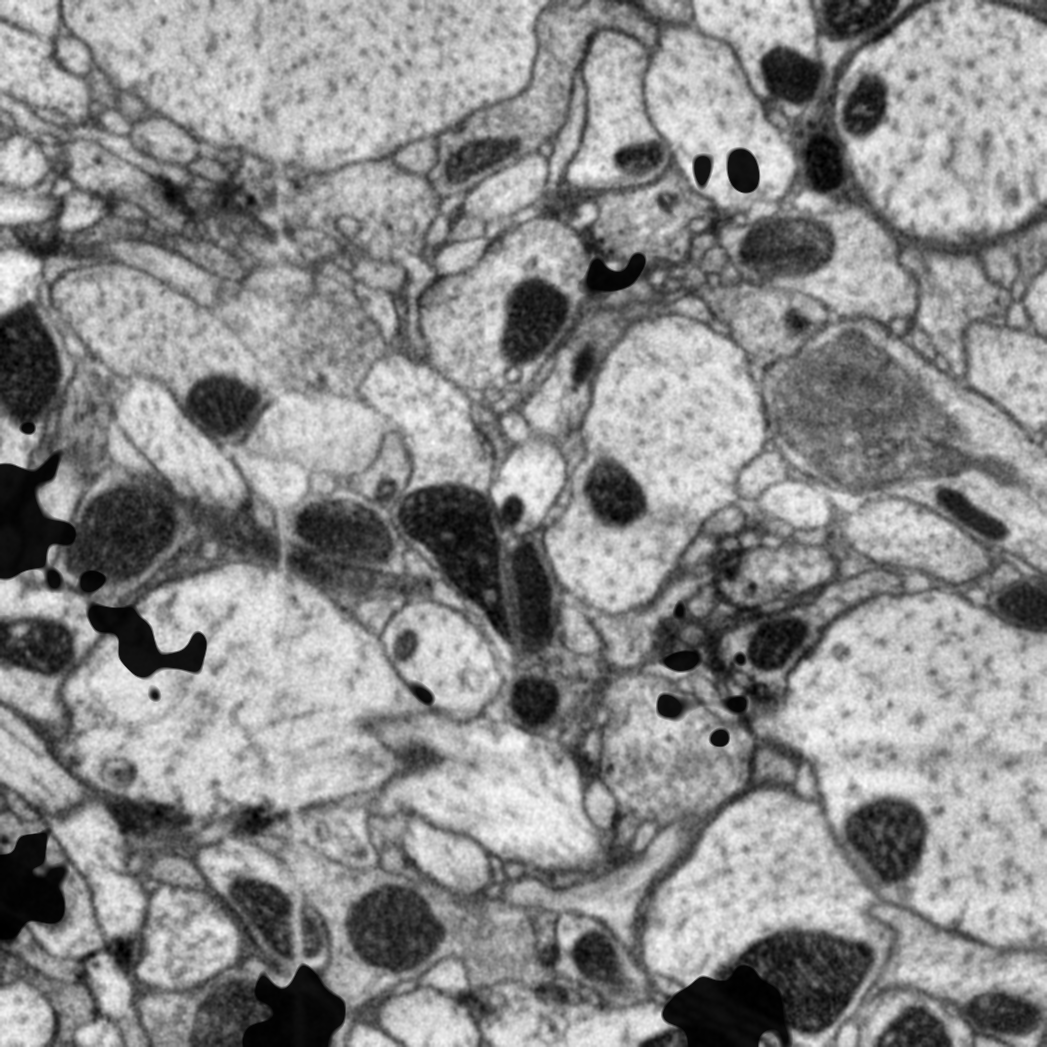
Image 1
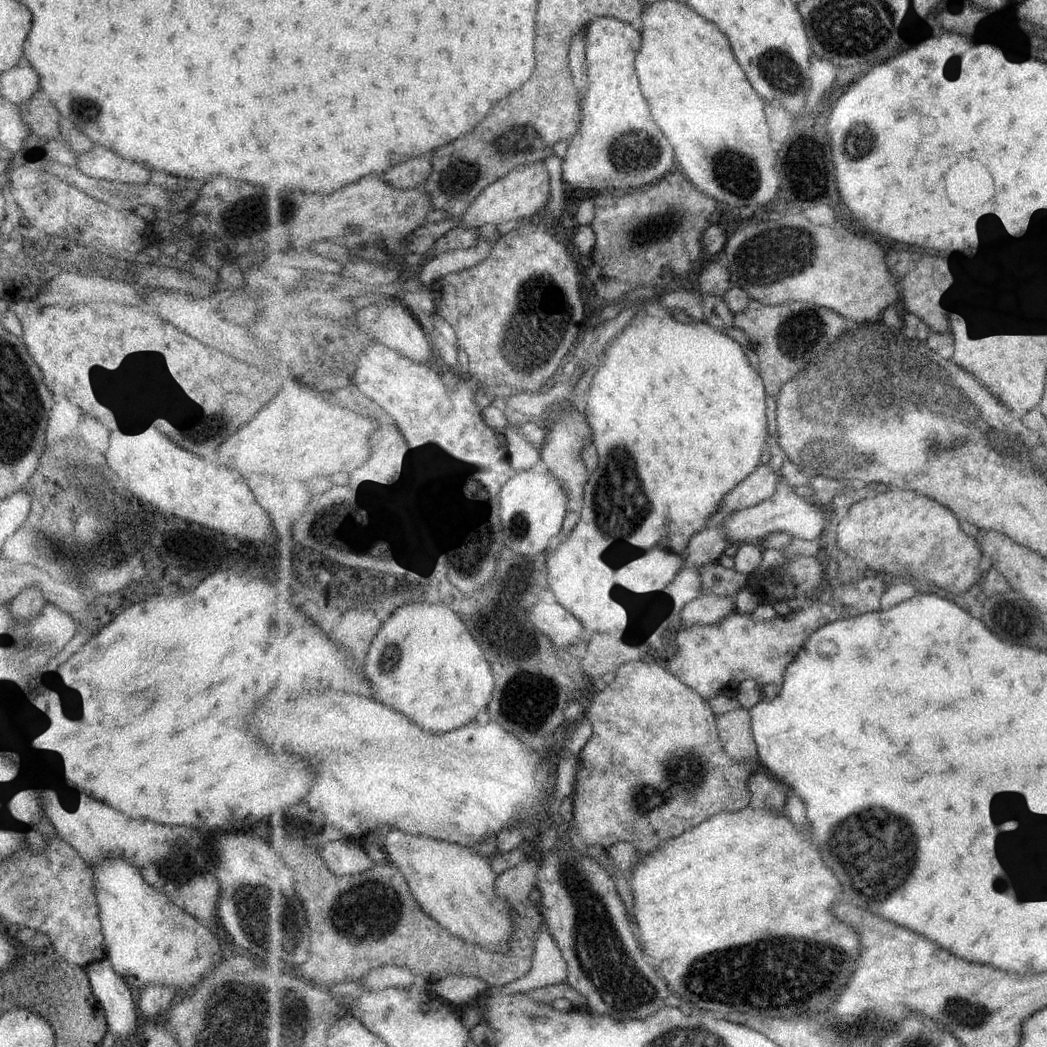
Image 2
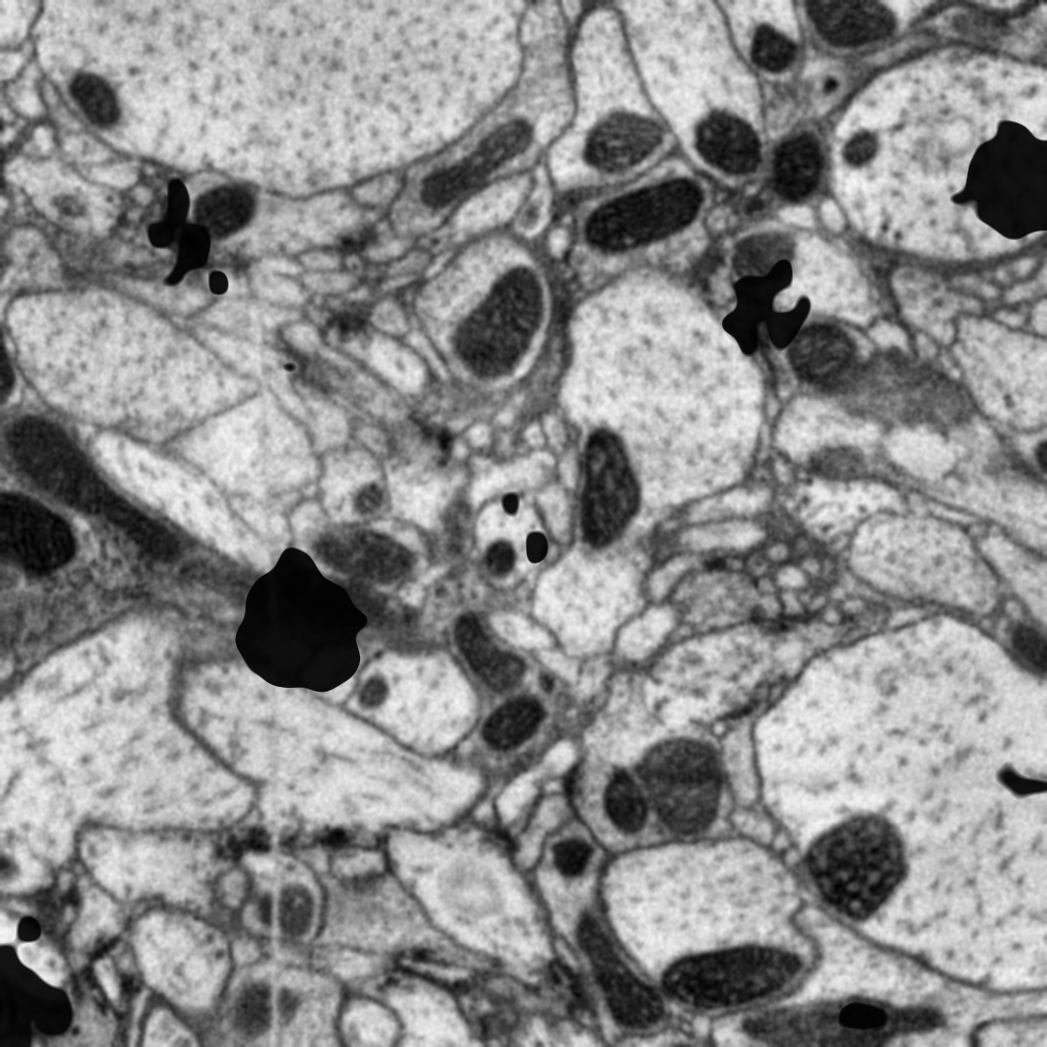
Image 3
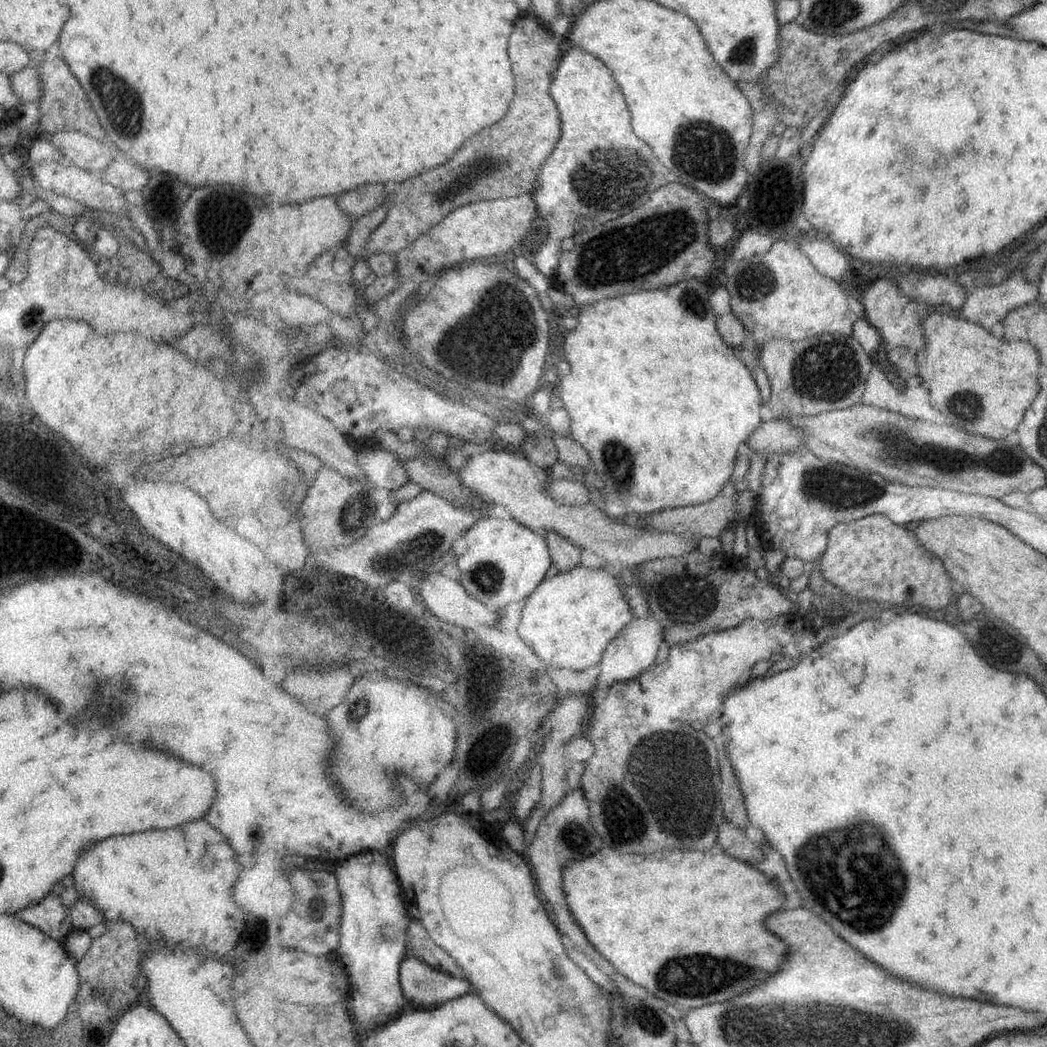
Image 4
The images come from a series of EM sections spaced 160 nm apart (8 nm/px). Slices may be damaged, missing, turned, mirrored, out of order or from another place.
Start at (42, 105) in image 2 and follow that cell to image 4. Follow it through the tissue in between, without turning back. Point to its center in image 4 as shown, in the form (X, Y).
(25, 84)

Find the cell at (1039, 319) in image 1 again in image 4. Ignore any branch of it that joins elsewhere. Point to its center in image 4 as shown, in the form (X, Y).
(1035, 324)

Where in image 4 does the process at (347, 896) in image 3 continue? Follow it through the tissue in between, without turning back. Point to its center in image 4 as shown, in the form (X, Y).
(422, 947)

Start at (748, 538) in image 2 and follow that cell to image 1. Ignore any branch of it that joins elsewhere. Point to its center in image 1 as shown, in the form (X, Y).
(796, 503)

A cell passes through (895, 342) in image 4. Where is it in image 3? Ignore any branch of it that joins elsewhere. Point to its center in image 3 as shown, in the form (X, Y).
(927, 304)

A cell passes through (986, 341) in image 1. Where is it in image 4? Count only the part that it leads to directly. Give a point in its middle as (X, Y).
(987, 388)

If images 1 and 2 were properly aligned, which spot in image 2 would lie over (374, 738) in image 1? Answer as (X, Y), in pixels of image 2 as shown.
(357, 731)

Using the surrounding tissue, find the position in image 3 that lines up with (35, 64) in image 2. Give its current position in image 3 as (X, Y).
(49, 42)

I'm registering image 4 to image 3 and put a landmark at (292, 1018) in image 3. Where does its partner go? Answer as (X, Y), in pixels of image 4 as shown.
(293, 1030)

